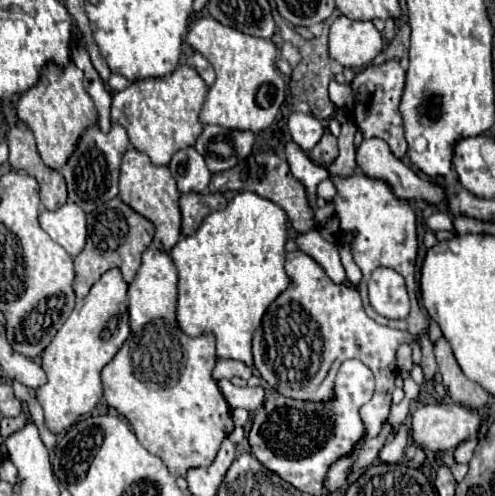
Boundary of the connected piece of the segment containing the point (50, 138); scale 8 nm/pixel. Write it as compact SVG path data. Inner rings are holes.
M68 62L66 66L46 64L40 72L38 84L28 88L16 104L18 118L32 130L36 138L36 148L42 162L54 170L60 170L66 164L82 132L98 120L94 102L84 90L82 80L84 74L74 62Z

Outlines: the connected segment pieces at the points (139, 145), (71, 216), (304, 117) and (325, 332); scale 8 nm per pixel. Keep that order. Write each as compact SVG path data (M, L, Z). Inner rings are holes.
M184 64L168 76L138 80L126 90L116 92L112 98L112 120L128 130L132 146L148 154L152 164L168 164L178 150L194 146L196 138L202 134L204 126L200 124L198 114L206 94L208 86L204 80L192 66Z
M66 202L54 212L44 210L40 214L40 226L70 256L78 256L80 250L84 250L84 242L88 236L86 216L84 210L80 210L80 206L76 206L74 202Z
M304 112L290 114L288 130L292 140L306 152L312 150L312 146L316 146L316 142L324 136L324 124L314 114L304 114Z
M294 250L286 254L286 274L290 276L290 286L268 306L262 318L262 332L254 334L252 352L254 366L262 374L262 378L278 392L296 400L330 400L334 378L340 364L348 358L378 358L378 378L376 378L376 394L368 404L364 404L362 420L366 426L364 438L374 438L380 434L388 412L390 412L390 396L394 390L394 378L398 374L396 368L396 348L402 342L412 342L412 334L388 326L380 326L364 312L360 294L352 286L336 286L328 280L324 270L302 250Z

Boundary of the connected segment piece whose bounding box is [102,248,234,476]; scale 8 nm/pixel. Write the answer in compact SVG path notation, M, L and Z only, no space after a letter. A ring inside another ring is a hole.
M158 248L144 250L144 264L140 266L136 278L128 290L128 312L132 334L112 358L110 364L102 370L104 400L108 406L116 408L122 416L128 418L138 442L150 452L156 454L172 476L184 476L192 466L210 466L226 432L234 430L232 410L226 404L216 380L212 380L212 368L216 364L214 336L202 334L198 338L186 336L176 324L176 284L178 270L172 262L172 256Z

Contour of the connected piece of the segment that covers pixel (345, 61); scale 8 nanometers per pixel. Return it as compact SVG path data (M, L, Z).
M340 16L330 28L330 60L336 60L344 68L362 68L370 64L382 48L382 34L372 22L356 22Z

